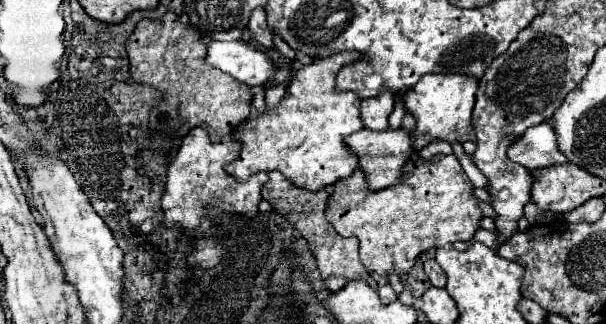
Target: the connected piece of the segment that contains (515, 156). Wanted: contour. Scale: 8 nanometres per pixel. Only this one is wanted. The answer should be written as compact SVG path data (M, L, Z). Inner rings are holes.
M540 123L536 127L530 127L520 137L520 141L508 147L508 159L526 167L528 171L566 163L566 157L556 147L556 135L550 123Z

